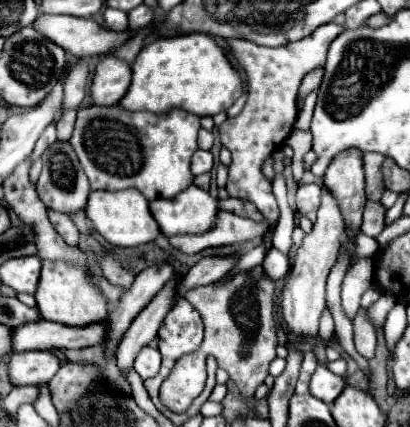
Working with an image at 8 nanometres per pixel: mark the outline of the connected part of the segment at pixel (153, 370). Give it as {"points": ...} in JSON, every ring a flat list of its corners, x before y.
{"points":[[143,347,135,359,135,371,141,375,141,379,155,377,159,371,159,365,161,365,161,355,153,347]]}

